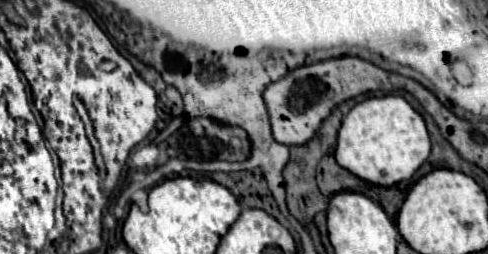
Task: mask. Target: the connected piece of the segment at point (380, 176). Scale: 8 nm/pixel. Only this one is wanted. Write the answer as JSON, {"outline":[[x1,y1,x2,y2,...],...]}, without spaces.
{"outline":[[382,96,358,102,342,120,338,130,336,162,354,176,392,186,412,178,430,154,430,138,422,116,402,96]]}

